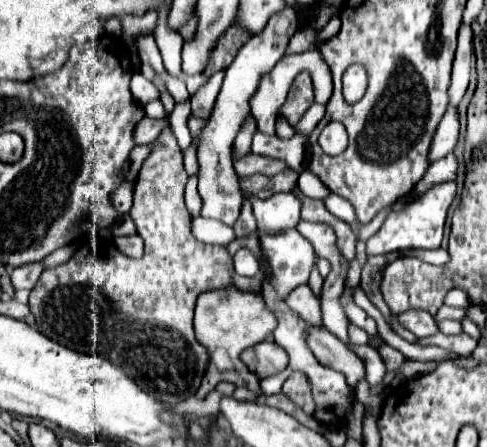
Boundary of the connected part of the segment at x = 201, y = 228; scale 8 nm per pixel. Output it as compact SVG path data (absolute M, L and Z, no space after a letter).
M195 218L193 236L201 242L221 244L221 246L227 246L229 242L235 240L235 232L231 226L219 222L219 220L211 220L211 218Z

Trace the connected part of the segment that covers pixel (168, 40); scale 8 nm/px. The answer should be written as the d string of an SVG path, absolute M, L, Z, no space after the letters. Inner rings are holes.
M171 4L161 6L159 12L159 22L155 28L155 42L159 46L159 52L163 56L163 64L169 74L173 76L183 76L181 72L181 46L183 46L183 36L179 32L173 32L167 28L167 10Z

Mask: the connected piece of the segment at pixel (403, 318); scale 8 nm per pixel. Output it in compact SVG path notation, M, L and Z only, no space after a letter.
M407 310L407 312L401 312L401 314L397 314L397 320L399 320L399 324L403 328L411 330L419 338L433 336L433 334L439 332L433 316L429 312L423 312L423 310Z

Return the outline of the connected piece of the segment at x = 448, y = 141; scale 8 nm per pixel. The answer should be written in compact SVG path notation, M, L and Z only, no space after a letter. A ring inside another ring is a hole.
M449 106L443 120L437 126L437 132L431 144L431 152L429 152L431 162L449 154L457 146L457 140L459 140L459 112L457 112L457 106Z

